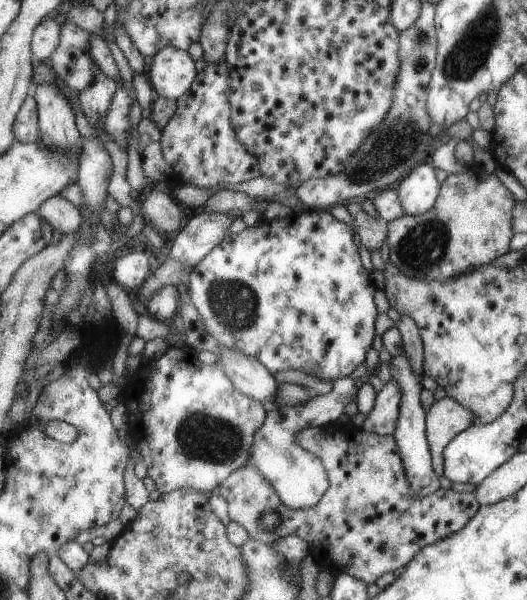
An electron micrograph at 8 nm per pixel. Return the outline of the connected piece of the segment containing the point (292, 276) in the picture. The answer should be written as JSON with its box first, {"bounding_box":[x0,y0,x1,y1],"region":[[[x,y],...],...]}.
{"bounding_box":[189,209,381,381],"region":[[[306,209],[305,213],[288,215],[284,218],[264,220],[260,225],[246,227],[233,236],[226,236],[201,262],[198,262],[189,278],[189,288],[193,304],[196,306],[201,319],[204,320],[207,332],[221,346],[240,350],[249,356],[258,358],[267,368],[278,377],[286,370],[300,370],[319,377],[322,381],[333,381],[349,375],[356,376],[362,370],[369,348],[375,340],[375,320],[381,316],[375,304],[377,286],[369,278],[367,268],[359,256],[359,242],[353,226],[339,222],[329,212]]]}

